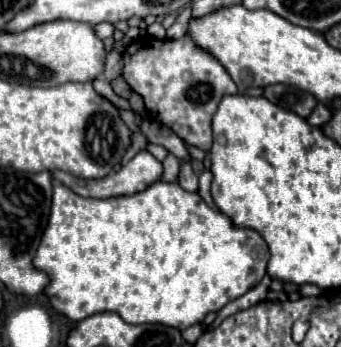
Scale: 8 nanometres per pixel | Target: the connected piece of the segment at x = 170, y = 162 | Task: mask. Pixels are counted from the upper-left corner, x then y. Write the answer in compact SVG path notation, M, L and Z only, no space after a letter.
M168 153L162 163L164 163L164 179L166 181L176 181L178 171L180 171L180 161L172 153Z

